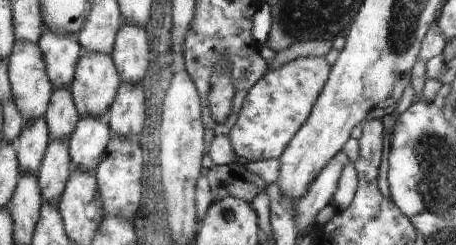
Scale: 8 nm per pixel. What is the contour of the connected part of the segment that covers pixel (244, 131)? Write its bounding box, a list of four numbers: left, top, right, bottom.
[228,57,331,161]

